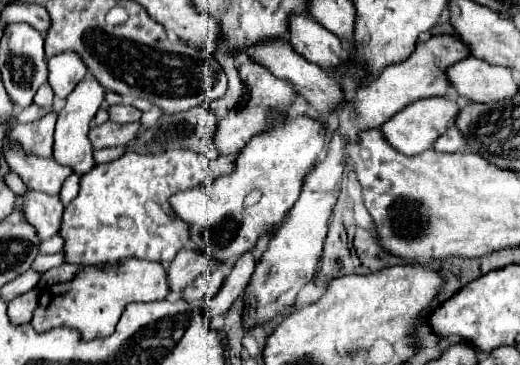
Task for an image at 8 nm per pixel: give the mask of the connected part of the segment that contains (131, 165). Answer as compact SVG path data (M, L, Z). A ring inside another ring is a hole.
M170 149L160 155L138 155L138 153L124 153L116 161L96 165L90 173L82 175L80 193L78 197L66 207L60 235L66 239L64 253L68 263L102 263L102 261L120 261L120 259L148 259L158 263L170 263L174 255L190 245L190 233L186 231L186 223L182 223L170 211L170 195L178 191L186 191L190 187L208 183L210 179L218 179L218 175L230 175L234 169L236 155L228 155L222 159L206 159L196 151L186 149Z

